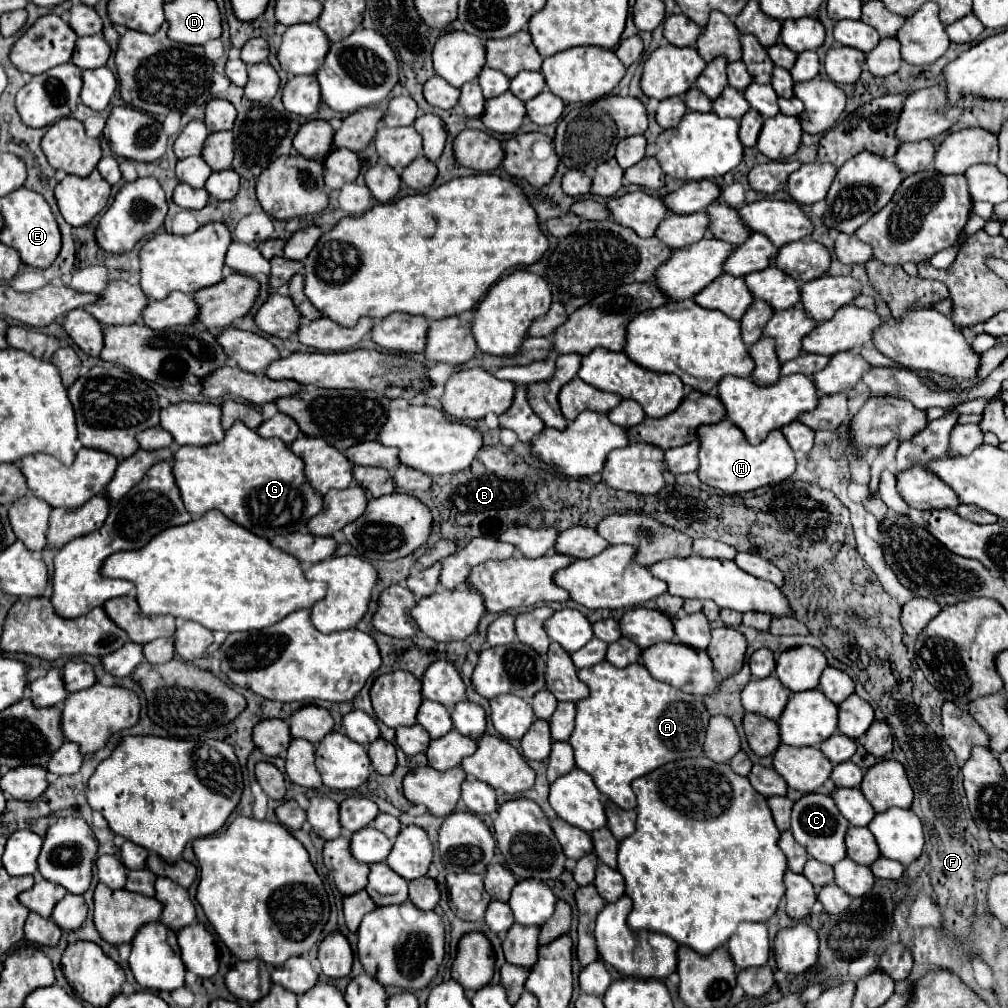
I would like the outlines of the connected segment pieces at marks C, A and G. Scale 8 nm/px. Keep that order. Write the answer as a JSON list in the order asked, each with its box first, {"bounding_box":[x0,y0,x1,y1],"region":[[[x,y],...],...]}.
[{"bounding_box":[792,793,848,865],"region":[[[808,793],[800,797],[794,803],[792,809],[792,833],[800,845],[806,847],[808,855],[820,863],[836,865],[836,861],[842,861],[846,857],[846,845],[844,835],[848,831],[848,821],[842,817],[842,813],[836,809],[836,803],[830,795],[824,793]]]},{"bounding_box":[570,661,710,809],"region":[[[602,661],[598,665],[592,665],[588,669],[580,669],[578,677],[590,687],[590,695],[576,703],[576,729],[570,737],[570,743],[574,747],[576,765],[590,773],[596,787],[608,795],[616,805],[624,809],[636,809],[636,795],[630,789],[630,783],[650,771],[654,771],[660,765],[666,765],[676,759],[684,757],[698,757],[702,755],[704,745],[704,733],[710,719],[710,713],[706,711],[704,703],[688,693],[682,693],[680,689],[656,681],[644,665],[634,663],[624,669],[618,669],[610,665],[608,661]]]},{"bounding_box":[172,421,322,539],"region":[[[236,421],[236,425],[226,431],[220,443],[212,443],[206,447],[178,447],[174,451],[172,473],[180,489],[180,497],[192,517],[200,517],[210,509],[218,509],[230,521],[264,539],[294,531],[306,531],[308,519],[312,519],[322,509],[322,495],[316,493],[306,481],[304,463],[300,461],[300,457],[290,453],[290,449],[280,439],[258,437],[258,433],[248,429],[242,421]]]}]

